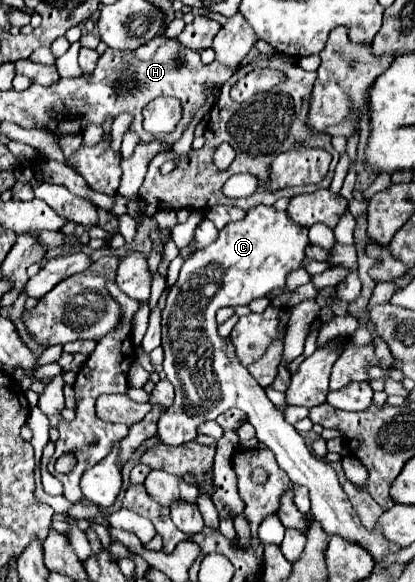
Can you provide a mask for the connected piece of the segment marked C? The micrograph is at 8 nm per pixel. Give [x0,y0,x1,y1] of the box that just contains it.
[159,206,391,562]

